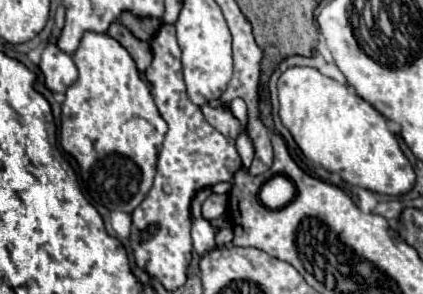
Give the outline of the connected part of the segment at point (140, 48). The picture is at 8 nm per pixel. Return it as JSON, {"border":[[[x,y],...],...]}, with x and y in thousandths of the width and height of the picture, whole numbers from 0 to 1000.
{"border":[[[270,75],[270,88],[260,88],[255,116],[260,116],[265,129],[274,129],[274,136],[307,177],[312,204],[317,204],[322,224],[326,224],[326,245],[340,252],[345,231],[350,231],[355,211],[359,211],[359,170],[355,170],[355,156],[345,156],[345,143],[326,143],[326,129],[317,129],[284,75]]]}

